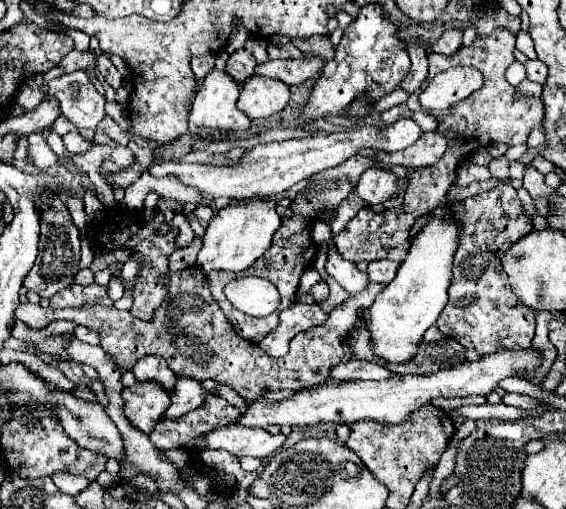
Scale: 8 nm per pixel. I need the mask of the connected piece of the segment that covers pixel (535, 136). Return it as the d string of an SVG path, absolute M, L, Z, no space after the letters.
M540 124L540 126L532 128L532 132L530 132L526 144L528 144L528 148L534 148L534 146L540 146L544 140L546 140L546 134L544 134L544 126Z

